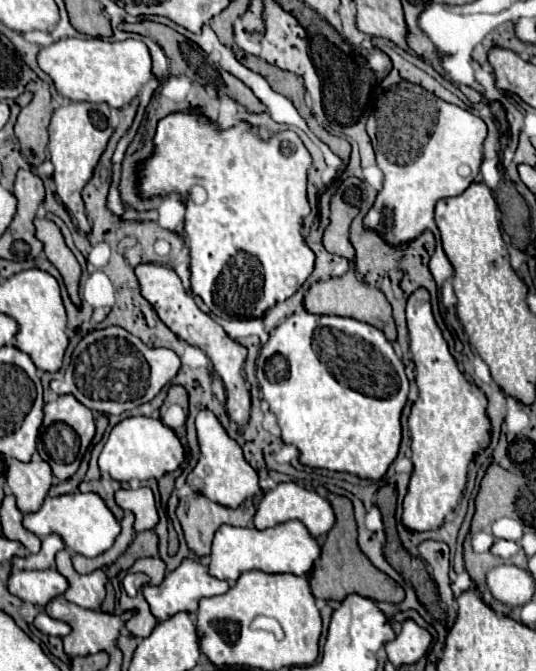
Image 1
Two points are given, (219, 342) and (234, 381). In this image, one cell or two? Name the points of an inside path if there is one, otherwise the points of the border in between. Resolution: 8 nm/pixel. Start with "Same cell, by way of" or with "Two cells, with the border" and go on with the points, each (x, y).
Same cell, by way of (224, 362)

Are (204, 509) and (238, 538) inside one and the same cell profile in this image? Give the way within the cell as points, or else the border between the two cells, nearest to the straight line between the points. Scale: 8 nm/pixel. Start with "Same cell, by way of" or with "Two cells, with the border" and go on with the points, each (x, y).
Two cells, with the border (210, 556), (215, 533), (217, 529), (221, 528), (221, 525), (229, 524), (242, 528), (253, 525)

